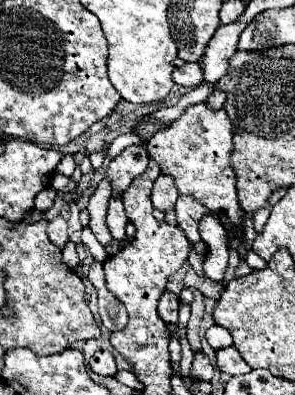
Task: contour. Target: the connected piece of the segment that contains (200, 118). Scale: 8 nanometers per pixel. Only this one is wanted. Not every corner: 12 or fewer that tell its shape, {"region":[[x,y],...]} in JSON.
{"region":[[205,103],[151,137],[149,155],[181,195],[233,223],[233,127]]}

